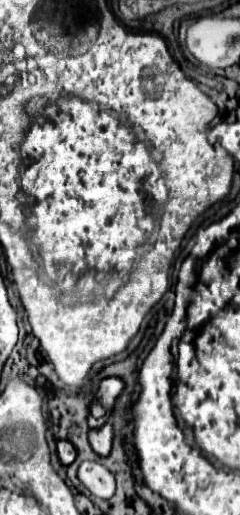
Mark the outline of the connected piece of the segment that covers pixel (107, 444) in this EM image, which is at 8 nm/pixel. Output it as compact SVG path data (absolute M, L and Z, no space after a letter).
M106 422L102 428L90 430L90 442L92 448L96 450L96 454L100 456L108 456L112 450L112 438L114 438L114 428L110 422Z

